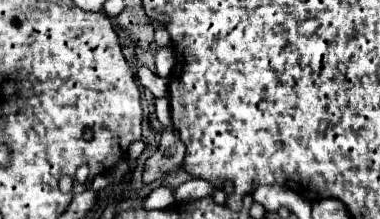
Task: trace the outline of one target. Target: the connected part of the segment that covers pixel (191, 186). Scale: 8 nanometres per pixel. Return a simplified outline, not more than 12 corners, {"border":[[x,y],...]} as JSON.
{"border":[[190,179],[174,193],[192,201],[212,195],[216,187],[204,179]]}

